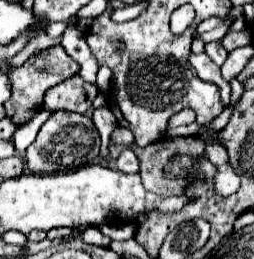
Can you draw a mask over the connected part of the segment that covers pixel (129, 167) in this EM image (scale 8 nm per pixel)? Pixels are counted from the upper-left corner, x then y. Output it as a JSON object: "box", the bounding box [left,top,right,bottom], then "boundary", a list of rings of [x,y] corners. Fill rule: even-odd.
{"box":[115,149,139,174],"boundary":[[[123,149],[121,155],[117,157],[115,165],[117,165],[117,169],[121,173],[134,174],[139,171],[139,161],[137,161],[137,157],[135,157],[135,153],[131,149]]]}

